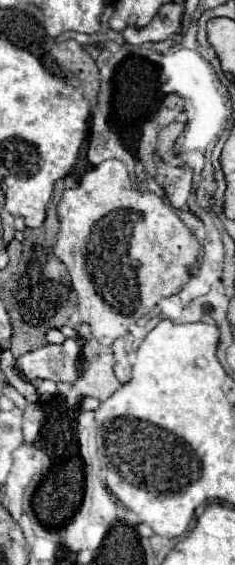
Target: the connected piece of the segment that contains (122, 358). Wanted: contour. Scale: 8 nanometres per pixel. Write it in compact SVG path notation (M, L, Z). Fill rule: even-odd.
M115 342L113 344L113 352L115 352L115 376L117 380L123 384L123 382L129 382L131 380L131 362L129 362L129 356L127 352L123 350L123 344L121 342Z

